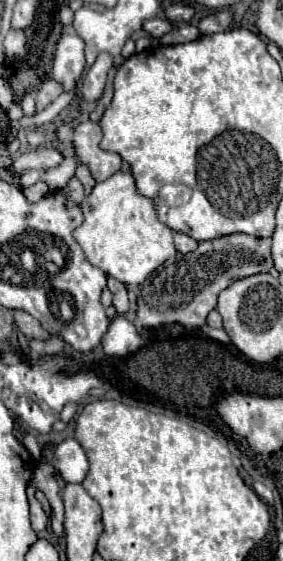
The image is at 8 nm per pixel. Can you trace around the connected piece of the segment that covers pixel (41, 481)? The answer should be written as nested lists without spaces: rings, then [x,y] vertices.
[[[39,462],[35,466],[35,472],[33,472],[33,482],[39,490],[45,492],[49,504],[51,504],[51,528],[57,536],[65,536],[65,526],[63,526],[63,520],[65,520],[65,514],[63,514],[63,500],[59,496],[59,484],[57,484],[57,472],[51,464],[47,462]]]

